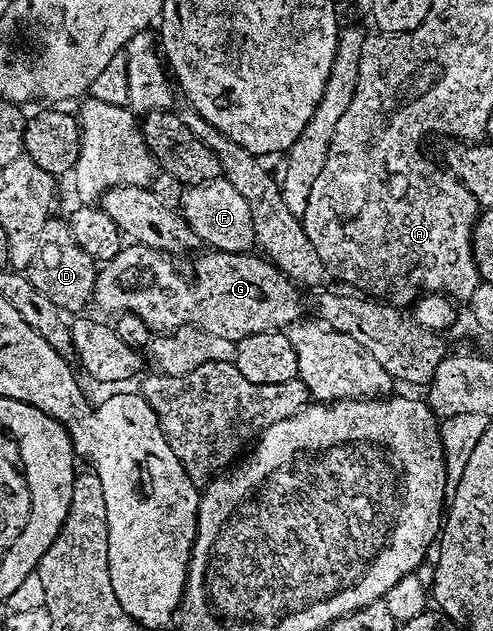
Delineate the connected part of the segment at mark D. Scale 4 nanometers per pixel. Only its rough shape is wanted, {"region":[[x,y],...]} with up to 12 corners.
{"region":[[59,217],[27,280],[64,313],[92,302],[97,264]]}

